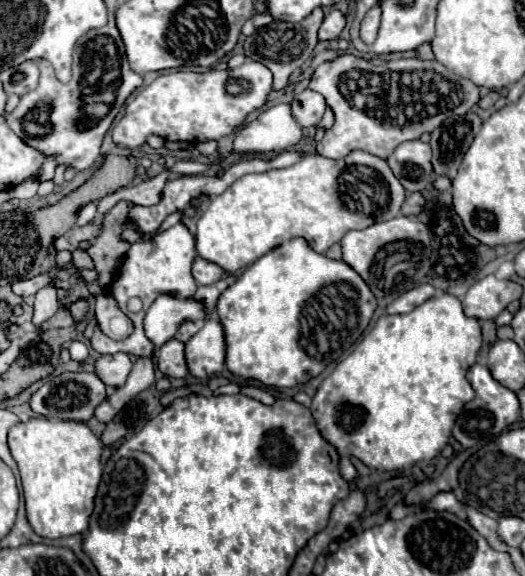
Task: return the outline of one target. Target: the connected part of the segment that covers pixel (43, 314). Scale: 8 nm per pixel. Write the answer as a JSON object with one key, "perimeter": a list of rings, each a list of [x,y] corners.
{"perimeter":[[[45,287],[35,295],[35,313],[33,313],[33,325],[41,325],[43,321],[51,319],[59,311],[59,299],[57,291],[53,287]]]}

